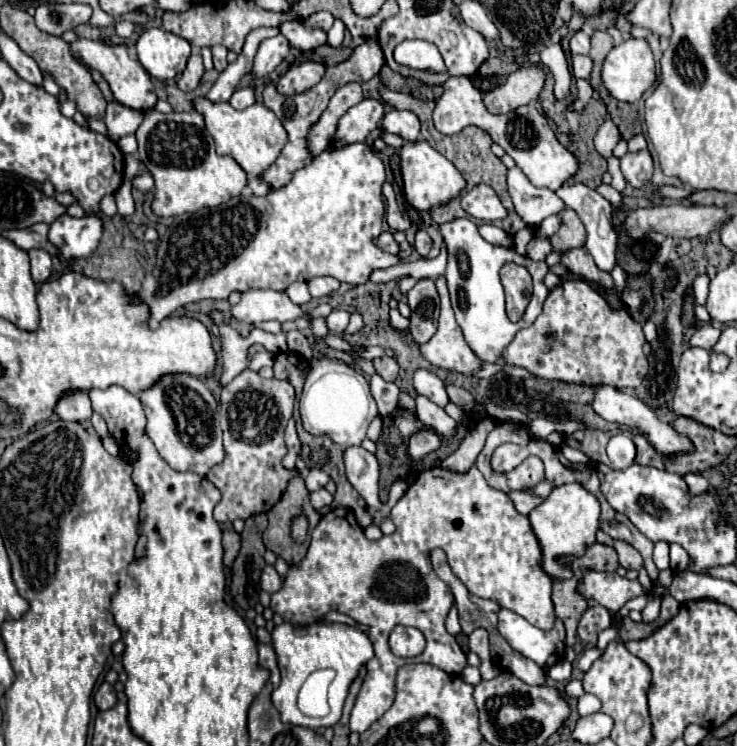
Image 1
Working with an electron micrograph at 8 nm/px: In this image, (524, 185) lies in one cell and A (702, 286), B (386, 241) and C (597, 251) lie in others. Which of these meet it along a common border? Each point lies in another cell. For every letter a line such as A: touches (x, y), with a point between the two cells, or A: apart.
A: apart
B: apart
C: touches (560, 198)

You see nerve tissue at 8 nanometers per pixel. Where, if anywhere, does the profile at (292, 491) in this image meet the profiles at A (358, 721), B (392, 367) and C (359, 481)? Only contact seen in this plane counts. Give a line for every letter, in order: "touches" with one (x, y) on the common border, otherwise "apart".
A: touches (304, 556)
B: apart
C: apart

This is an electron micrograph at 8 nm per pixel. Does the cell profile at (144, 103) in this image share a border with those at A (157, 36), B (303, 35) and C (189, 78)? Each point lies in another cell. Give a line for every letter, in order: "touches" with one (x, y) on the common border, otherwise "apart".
A: touches (143, 66)
B: apart
C: apart

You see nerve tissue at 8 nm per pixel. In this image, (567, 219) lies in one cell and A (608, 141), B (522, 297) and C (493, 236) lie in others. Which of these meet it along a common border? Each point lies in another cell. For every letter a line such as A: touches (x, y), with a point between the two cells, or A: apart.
A: apart
B: apart
C: apart

